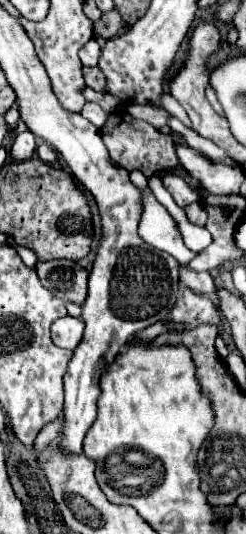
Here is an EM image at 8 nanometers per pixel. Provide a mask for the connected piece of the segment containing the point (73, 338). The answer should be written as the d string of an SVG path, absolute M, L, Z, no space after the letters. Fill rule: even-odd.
M73 316L57 318L57 322L53 322L53 326L51 326L51 340L59 348L73 350L81 342L81 338L83 338L83 320L81 318L73 318Z

